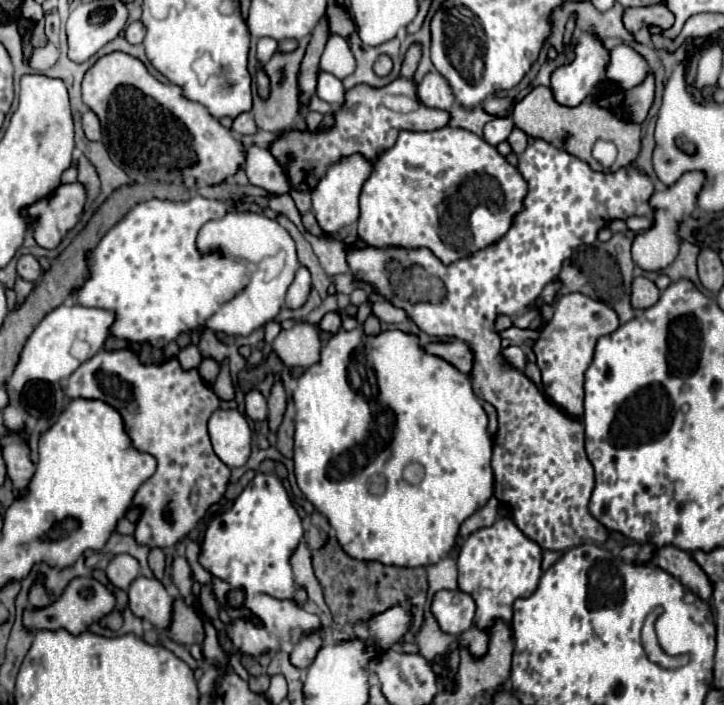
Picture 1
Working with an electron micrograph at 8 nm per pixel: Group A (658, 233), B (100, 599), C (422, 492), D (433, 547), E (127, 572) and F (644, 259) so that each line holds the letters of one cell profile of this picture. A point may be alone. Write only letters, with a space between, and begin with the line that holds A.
A F
B
C D
E

